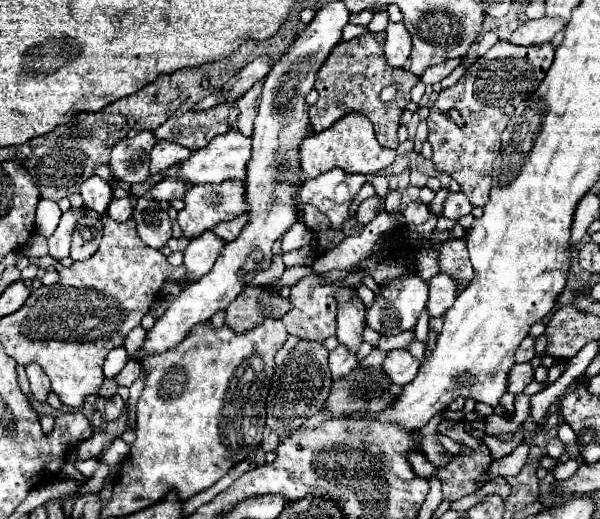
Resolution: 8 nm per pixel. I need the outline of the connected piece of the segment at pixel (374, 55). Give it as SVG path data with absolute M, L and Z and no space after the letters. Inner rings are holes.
M384 31L380 33L364 33L362 37L340 41L324 61L324 65L318 71L316 77L316 89L320 93L318 101L310 107L310 125L314 131L324 131L332 123L336 123L340 117L344 117L350 111L358 111L366 115L376 131L376 139L382 147L396 149L398 147L398 127L400 127L400 115L406 109L406 103L410 101L410 89L420 81L420 77L412 75L410 71L404 71L402 67L388 67L384 59ZM390 83L400 83L398 95L382 103L380 91L382 87Z

